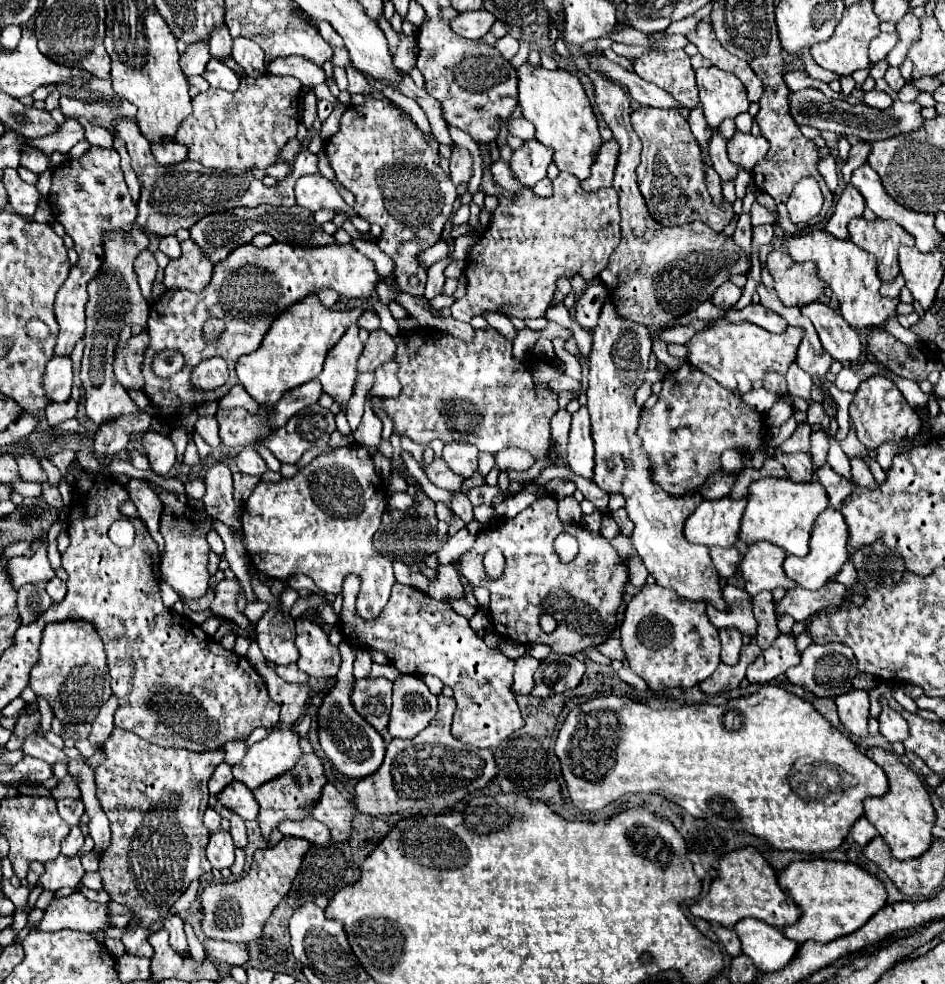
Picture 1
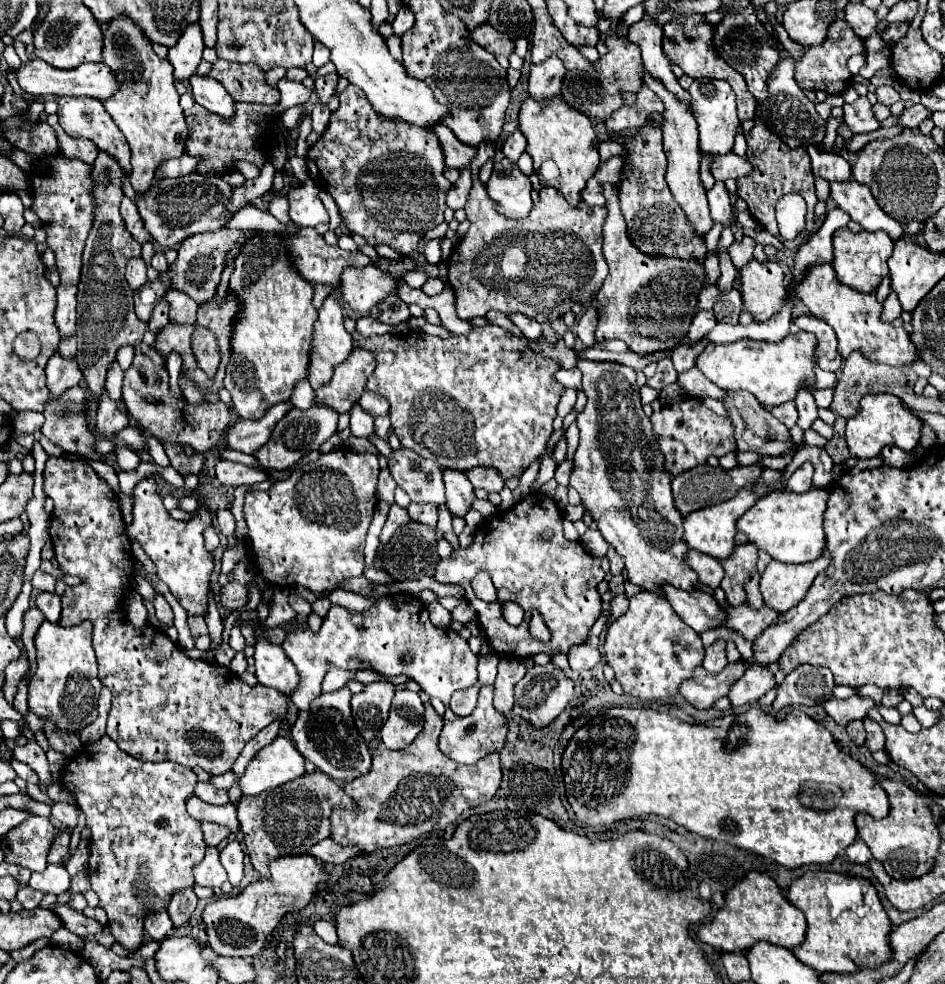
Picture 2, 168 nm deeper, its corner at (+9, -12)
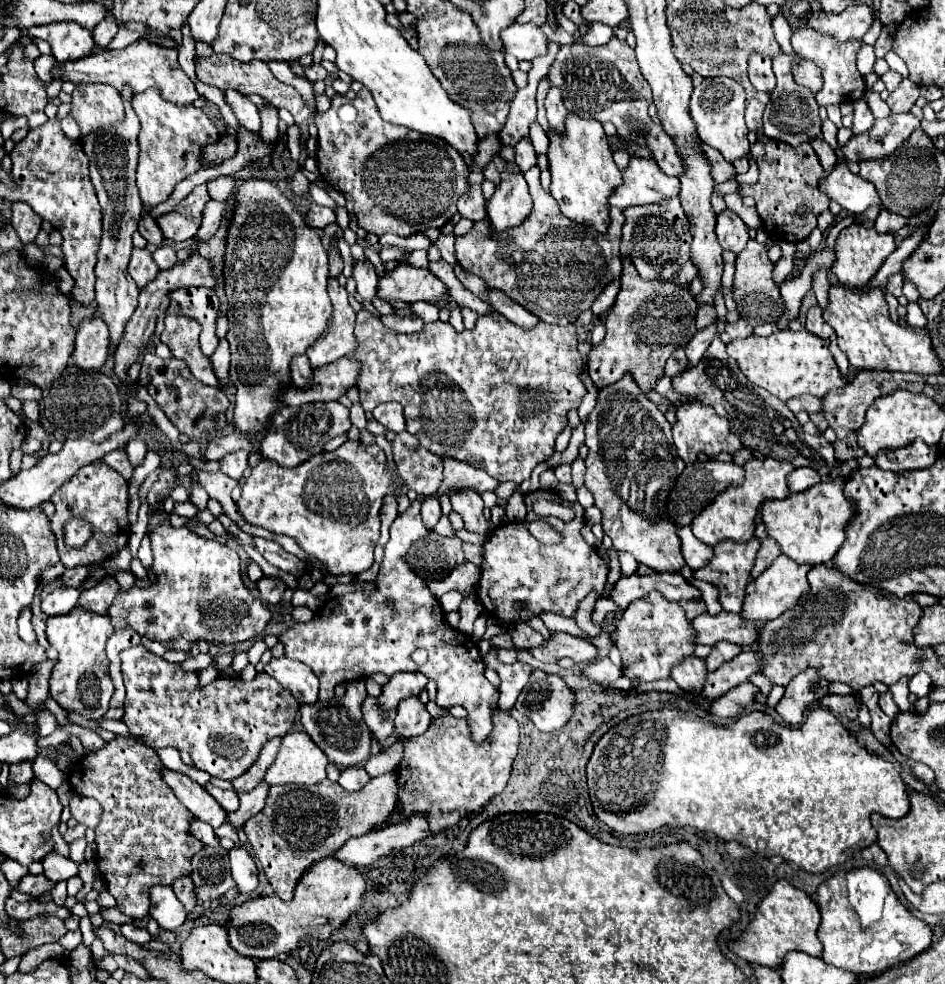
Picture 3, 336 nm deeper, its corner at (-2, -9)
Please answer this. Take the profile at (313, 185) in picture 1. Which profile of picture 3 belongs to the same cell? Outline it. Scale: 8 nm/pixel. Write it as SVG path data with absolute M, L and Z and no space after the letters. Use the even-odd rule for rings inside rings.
M311 204L309 212L307 212L307 224L315 230L323 230L325 226L335 222L335 212L331 208L319 206L319 204Z

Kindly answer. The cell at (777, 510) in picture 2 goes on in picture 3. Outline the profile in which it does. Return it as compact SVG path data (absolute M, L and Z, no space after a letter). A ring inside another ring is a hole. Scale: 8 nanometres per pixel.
M843 480L819 482L805 492L789 494L783 500L767 500L761 506L761 518L767 534L775 538L781 552L797 564L829 564L845 540L845 528L855 516L855 504L843 494Z

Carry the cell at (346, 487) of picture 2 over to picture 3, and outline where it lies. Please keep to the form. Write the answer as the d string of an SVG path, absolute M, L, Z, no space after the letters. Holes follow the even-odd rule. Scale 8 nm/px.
M347 440L343 446L339 446L335 452L331 454L323 454L323 462L321 462L321 454L317 456L311 456L307 462L303 462L303 466L297 466L295 470L283 470L283 468L277 468L275 462L271 462L269 458L261 458L259 464L251 470L249 478L245 480L243 484L243 494L241 494L241 500L237 502L241 514L245 516L245 520L253 526L263 526L265 530L273 532L273 534L285 534L285 536L291 536L297 540L297 544L311 556L319 558L327 568L329 568L329 574L337 576L337 574L351 574L351 570L367 570L371 564L373 564L373 546L375 542L379 540L379 510L381 510L381 504L383 504L383 498L389 494L389 488L395 484L395 474L389 472L387 468L387 458L385 458L385 452L377 446L377 444L363 444L363 442L351 442Z

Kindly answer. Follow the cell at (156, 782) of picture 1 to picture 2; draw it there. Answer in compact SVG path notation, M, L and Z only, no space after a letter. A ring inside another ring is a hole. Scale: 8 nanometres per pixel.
M102 737L94 745L82 747L82 751L64 767L62 785L76 797L78 807L86 815L86 825L92 829L88 863L90 887L108 915L108 929L116 943L120 943L128 953L134 953L144 941L144 917L166 909L178 889L192 887L192 869L204 859L206 843L200 821L192 819L186 811L186 801L194 795L198 785L196 773L170 761L138 761L124 753L110 737Z

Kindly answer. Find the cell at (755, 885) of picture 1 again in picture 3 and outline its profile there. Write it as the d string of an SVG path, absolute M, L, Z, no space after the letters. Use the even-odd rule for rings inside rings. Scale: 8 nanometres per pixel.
M781 880L759 904L759 910L755 912L755 918L751 920L743 936L729 942L729 948L743 960L751 964L767 966L767 968L779 968L783 964L785 954L793 950L819 958L823 954L823 946L817 938L819 920L821 920L821 914L815 900L809 898L803 890L797 890L789 882Z

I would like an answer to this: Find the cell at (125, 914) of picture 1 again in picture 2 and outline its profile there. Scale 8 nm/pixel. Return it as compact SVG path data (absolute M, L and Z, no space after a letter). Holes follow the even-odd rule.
M52 905L52 911L56 911L56 915L64 921L64 927L70 929L72 933L80 935L80 937L94 937L96 933L104 931L104 925L100 925L98 921L92 921L88 917L84 917L82 913L70 909L68 905Z

